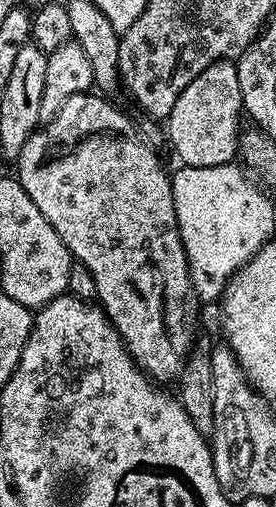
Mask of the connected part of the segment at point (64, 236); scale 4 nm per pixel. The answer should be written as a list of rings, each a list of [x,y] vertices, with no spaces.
[[[98,93],[68,97],[68,101],[64,101],[64,105],[58,111],[58,116],[45,124],[46,131],[45,127],[39,129],[28,137],[28,141],[24,141],[24,149],[20,151],[16,160],[16,166],[18,166],[16,178],[19,185],[28,193],[28,197],[32,197],[36,209],[40,209],[40,213],[44,213],[48,225],[52,225],[52,229],[56,229],[56,233],[60,233],[60,241],[64,241],[64,245],[70,250],[71,256],[77,262],[83,263],[91,273],[93,280],[96,281],[97,302],[110,318],[110,323],[116,328],[118,335],[126,342],[128,353],[138,364],[138,368],[146,372],[155,383],[170,385],[166,383],[173,384],[178,379],[186,360],[192,354],[192,348],[195,346],[195,344],[193,345],[195,304],[192,302],[190,290],[188,257],[184,253],[184,245],[176,221],[176,209],[174,208],[172,185],[170,184],[171,176],[168,171],[166,175],[161,161],[158,160],[157,153],[142,140],[142,135],[134,128],[133,121],[124,112],[117,111],[106,99],[109,98]]]

